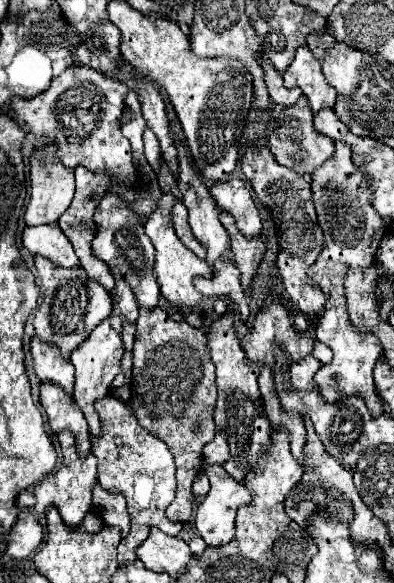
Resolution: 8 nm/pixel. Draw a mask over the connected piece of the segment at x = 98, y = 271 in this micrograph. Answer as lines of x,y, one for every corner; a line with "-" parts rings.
76,168
76,194
72,198
72,204
68,206
68,210
60,216
58,220
58,226
62,228
62,232
72,240
74,244
74,250
76,250
76,256
80,258
80,264
84,266
84,270
88,272
88,276
96,282
100,282
108,292
114,290
114,278
110,274
110,268
100,262
100,258
96,258
92,254
92,248
90,248
90,242
92,238
96,236
96,224
92,220
92,214
100,202
100,198
104,196
104,192
110,188
110,184
114,184
116,188
116,182
112,182
112,178
108,178
108,174
92,174
90,170
84,170
84,168

